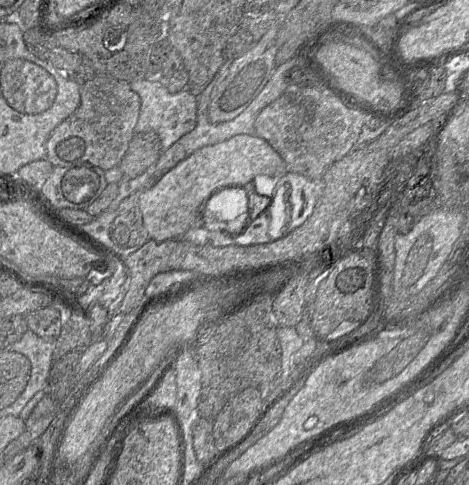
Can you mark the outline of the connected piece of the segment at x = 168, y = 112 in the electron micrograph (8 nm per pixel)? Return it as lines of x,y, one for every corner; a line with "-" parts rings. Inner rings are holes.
145,78
131,82
130,88
140,98
140,112
135,126
136,133
155,133
166,151
182,136
192,131
197,120
197,96
187,88
179,92
169,92
163,78

